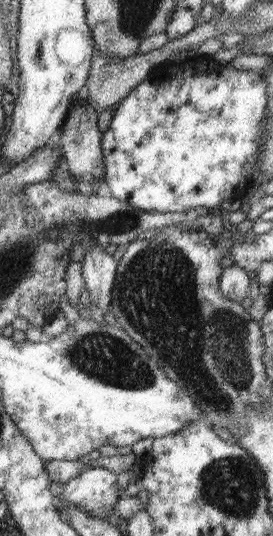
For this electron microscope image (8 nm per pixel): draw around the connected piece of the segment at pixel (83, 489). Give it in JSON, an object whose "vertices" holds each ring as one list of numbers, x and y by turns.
{"vertices":[[92,465,64,484,60,499,92,517,108,520,121,498,118,477,106,468]]}

